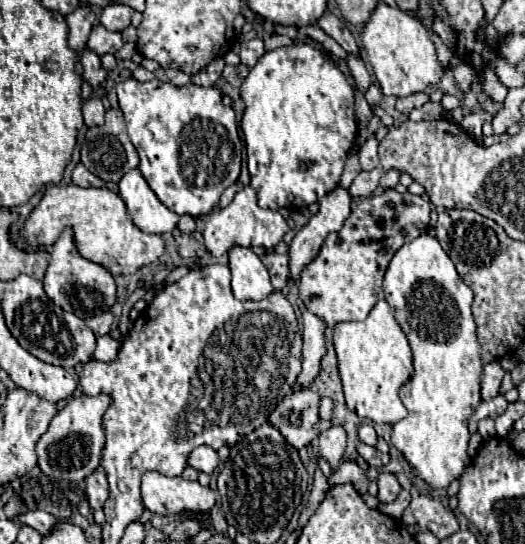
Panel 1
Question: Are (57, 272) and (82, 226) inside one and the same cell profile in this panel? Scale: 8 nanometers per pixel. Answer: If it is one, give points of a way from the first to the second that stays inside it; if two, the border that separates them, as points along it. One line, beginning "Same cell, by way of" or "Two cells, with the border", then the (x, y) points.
Two cells, with the border (49, 249), (59, 239), (61, 232), (66, 227), (71, 227), (79, 254), (83, 258), (91, 260), (91, 262), (100, 264), (111, 272), (114, 277)

